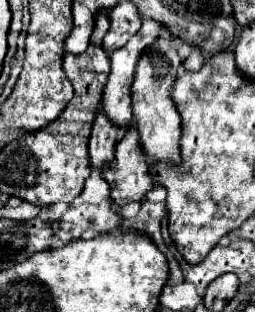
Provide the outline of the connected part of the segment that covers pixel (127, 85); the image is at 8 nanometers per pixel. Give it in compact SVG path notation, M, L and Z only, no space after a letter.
M143 20L143 26L135 34L135 38L131 38L131 42L127 42L127 46L123 46L123 48L119 48L119 50L115 50L111 54L111 74L109 74L109 82L107 82L105 90L103 90L101 110L111 120L111 124L117 126L117 128L127 128L127 126L133 124L133 118L131 118L131 82L133 82L135 66L137 66L137 60L139 60L141 52L151 42L155 42L155 38L159 38L159 34L163 30L165 28L159 22L155 22L155 20Z

